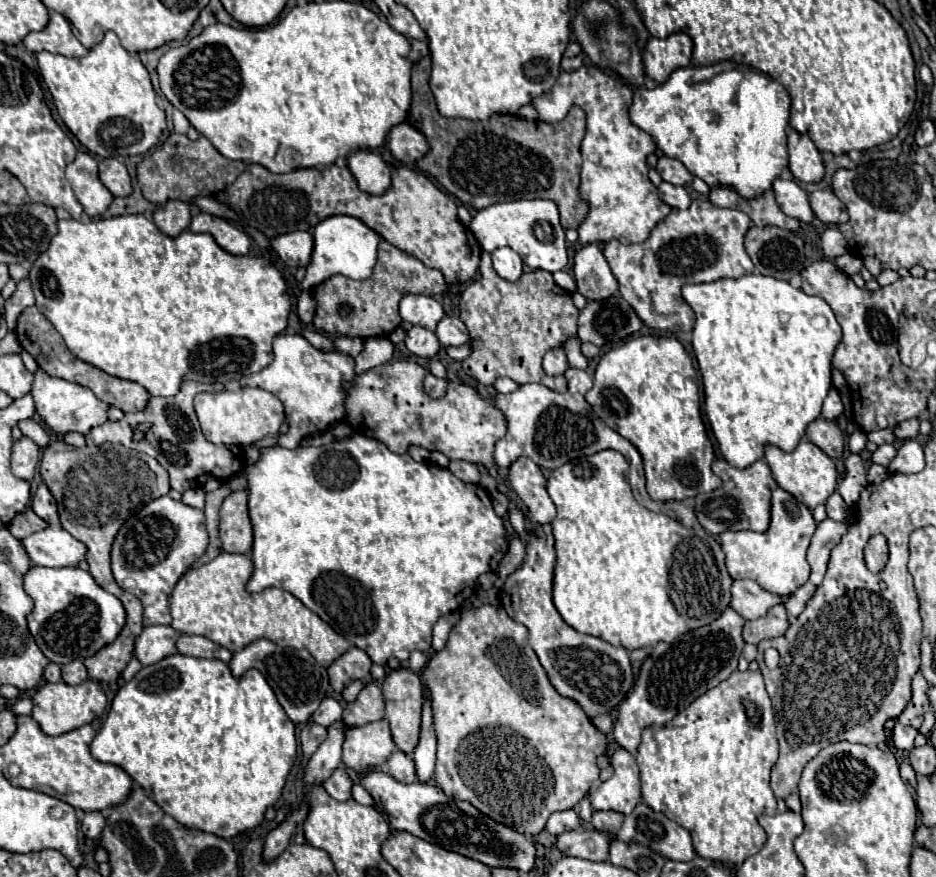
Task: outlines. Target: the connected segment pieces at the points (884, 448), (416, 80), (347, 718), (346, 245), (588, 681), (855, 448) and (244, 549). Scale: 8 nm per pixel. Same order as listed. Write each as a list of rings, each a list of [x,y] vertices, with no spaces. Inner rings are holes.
[[[881,445],[881,447],[877,447],[877,451],[873,453],[873,463],[887,467],[887,465],[891,463],[891,459],[895,457],[895,453],[897,453],[897,451],[895,451],[893,445]]]
[[[423,57],[413,65],[413,103],[407,113],[407,123],[419,129],[431,147],[427,157],[417,163],[419,169],[433,175],[439,185],[463,205],[475,209],[501,201],[551,199],[559,207],[563,229],[577,229],[587,215],[587,203],[577,191],[581,171],[579,145],[585,135],[583,109],[571,107],[561,123],[527,121],[513,115],[495,115],[489,121],[447,119],[439,115],[437,105],[433,103],[429,73],[429,57]]]
[[[369,683],[363,687],[363,691],[357,695],[355,701],[345,705],[343,721],[349,727],[363,727],[373,721],[381,721],[385,717],[385,701],[379,685]]]
[[[331,215],[319,221],[313,229],[313,253],[303,279],[305,289],[313,289],[333,275],[345,275],[349,279],[367,279],[377,261],[377,245],[381,237],[369,229],[363,221],[349,215]]]
[[[529,533],[525,539],[525,559],[523,565],[519,569],[515,569],[507,579],[505,585],[501,589],[501,601],[503,607],[507,611],[507,615],[519,623],[523,623],[529,629],[529,645],[533,647],[533,651],[537,653],[543,669],[547,671],[553,687],[563,695],[569,697],[573,701],[577,701],[583,711],[589,717],[595,717],[599,713],[609,713],[613,711],[627,695],[627,691],[633,685],[633,673],[631,673],[631,663],[629,663],[629,655],[623,647],[615,647],[599,637],[591,637],[585,633],[575,631],[573,627],[569,627],[561,615],[557,613],[553,601],[551,601],[551,585],[553,585],[553,567],[555,567],[555,549],[551,545],[547,545],[547,541],[535,533]]]
[[[855,431],[855,433],[849,437],[849,451],[861,453],[861,451],[865,449],[865,443],[867,443],[867,433],[865,433],[865,431]]]
[[[233,491],[229,497],[225,497],[219,517],[219,539],[223,551],[247,555],[253,545],[253,531],[247,515],[247,493]]]

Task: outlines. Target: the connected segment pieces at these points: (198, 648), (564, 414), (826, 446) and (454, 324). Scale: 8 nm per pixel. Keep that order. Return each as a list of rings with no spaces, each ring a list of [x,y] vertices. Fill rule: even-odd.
[[[179,635],[175,647],[177,647],[177,653],[181,653],[181,655],[221,659],[225,663],[231,659],[231,653],[227,649],[223,649],[217,643],[213,643],[211,639],[199,637],[199,635]]]
[[[567,369],[565,377],[569,381],[567,393],[555,393],[541,383],[525,383],[511,395],[495,397],[495,405],[505,413],[505,419],[507,419],[507,435],[503,439],[499,439],[499,443],[495,445],[495,463],[499,467],[509,467],[519,457],[529,457],[541,469],[553,471],[555,467],[561,467],[573,459],[587,457],[587,455],[593,455],[603,449],[615,449],[621,455],[625,455],[625,459],[629,461],[629,485],[633,489],[635,499],[643,507],[665,513],[665,515],[685,523],[687,527],[691,527],[695,521],[695,513],[677,501],[655,503],[645,491],[643,459],[641,459],[639,451],[635,449],[635,445],[631,445],[625,437],[621,437],[617,431],[607,427],[597,415],[593,415],[591,405],[585,401],[585,393],[593,385],[591,375],[581,369]]]
[[[817,417],[813,423],[807,427],[807,439],[815,443],[825,455],[831,459],[841,459],[845,451],[845,439],[837,423],[827,421],[823,417]]]
[[[443,317],[437,325],[435,335],[443,347],[451,347],[451,345],[461,347],[469,343],[469,331],[459,317]]]

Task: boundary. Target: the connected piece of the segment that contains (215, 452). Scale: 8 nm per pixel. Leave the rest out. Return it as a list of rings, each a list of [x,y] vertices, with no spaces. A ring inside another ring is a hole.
[[[183,381],[181,383],[181,391],[173,397],[151,397],[147,407],[143,411],[137,413],[125,413],[125,417],[121,421],[107,421],[103,425],[93,427],[85,439],[87,445],[99,445],[105,441],[111,443],[123,443],[125,447],[143,451],[151,457],[155,457],[167,471],[169,471],[169,479],[171,479],[171,487],[177,489],[179,493],[187,491],[187,489],[197,489],[203,485],[203,479],[207,475],[227,481],[233,475],[237,475],[243,469],[243,461],[237,459],[225,445],[215,445],[209,443],[199,427],[199,421],[195,419],[195,411],[193,411],[193,397],[195,393],[201,391],[221,391],[223,385],[221,383],[197,383],[197,381]],[[147,423],[149,429],[145,431],[141,441],[133,441],[133,433],[135,429]]]

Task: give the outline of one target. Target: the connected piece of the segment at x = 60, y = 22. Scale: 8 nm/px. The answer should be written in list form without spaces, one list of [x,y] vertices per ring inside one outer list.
[[[55,11],[49,13],[49,23],[45,25],[45,29],[31,31],[23,39],[23,43],[31,53],[49,51],[49,53],[61,53],[65,57],[83,57],[83,55],[87,55],[87,49],[73,35],[69,21],[63,15],[55,13]]]

